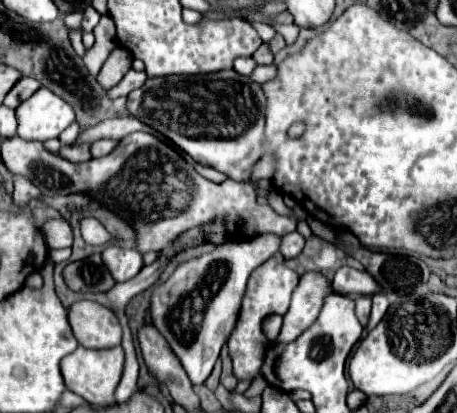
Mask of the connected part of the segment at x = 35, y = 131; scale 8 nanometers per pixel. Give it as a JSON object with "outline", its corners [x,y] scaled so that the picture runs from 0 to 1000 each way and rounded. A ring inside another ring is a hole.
{"outline":[[[88,213],[70,237],[53,242],[35,262],[35,286],[44,334],[101,344],[109,334],[127,334],[131,320],[166,291],[166,276],[127,228],[105,213]]]}

